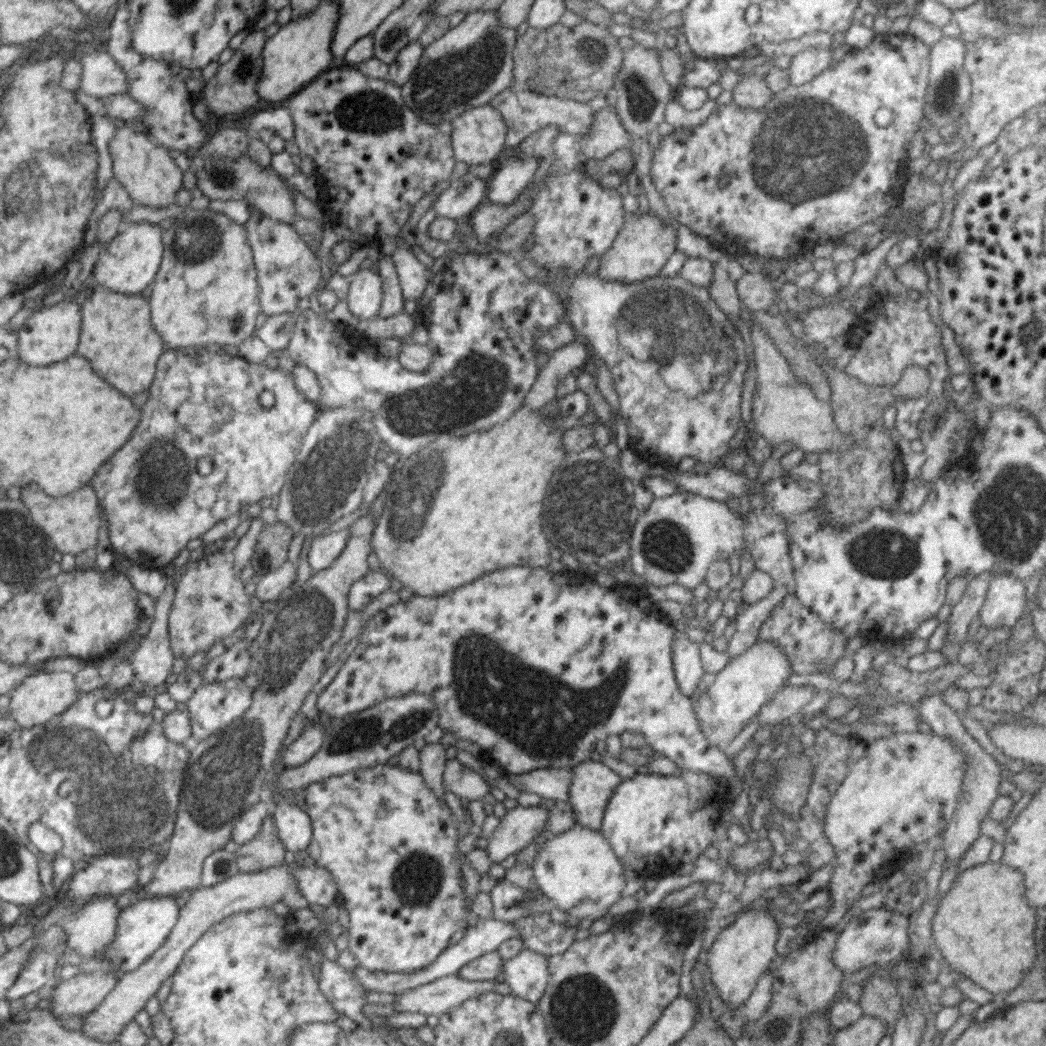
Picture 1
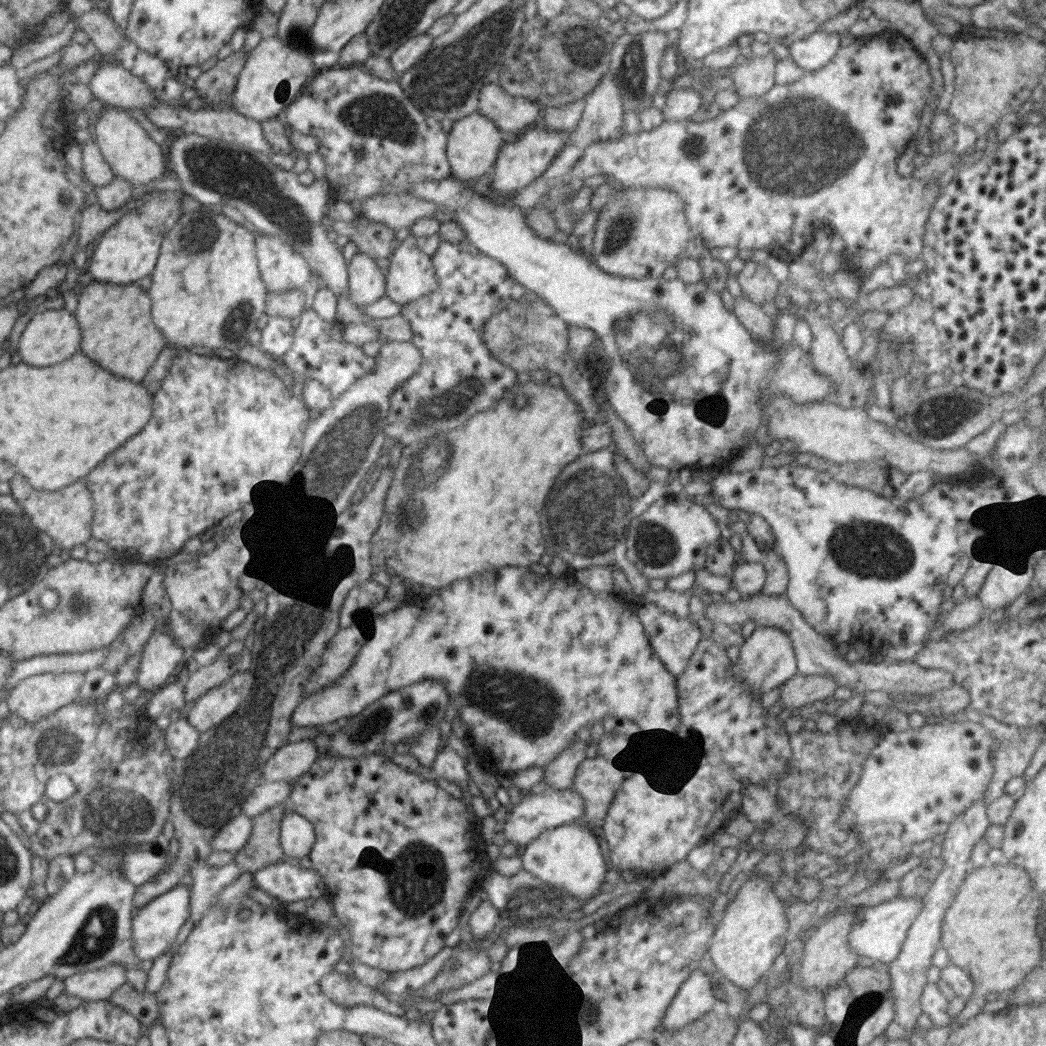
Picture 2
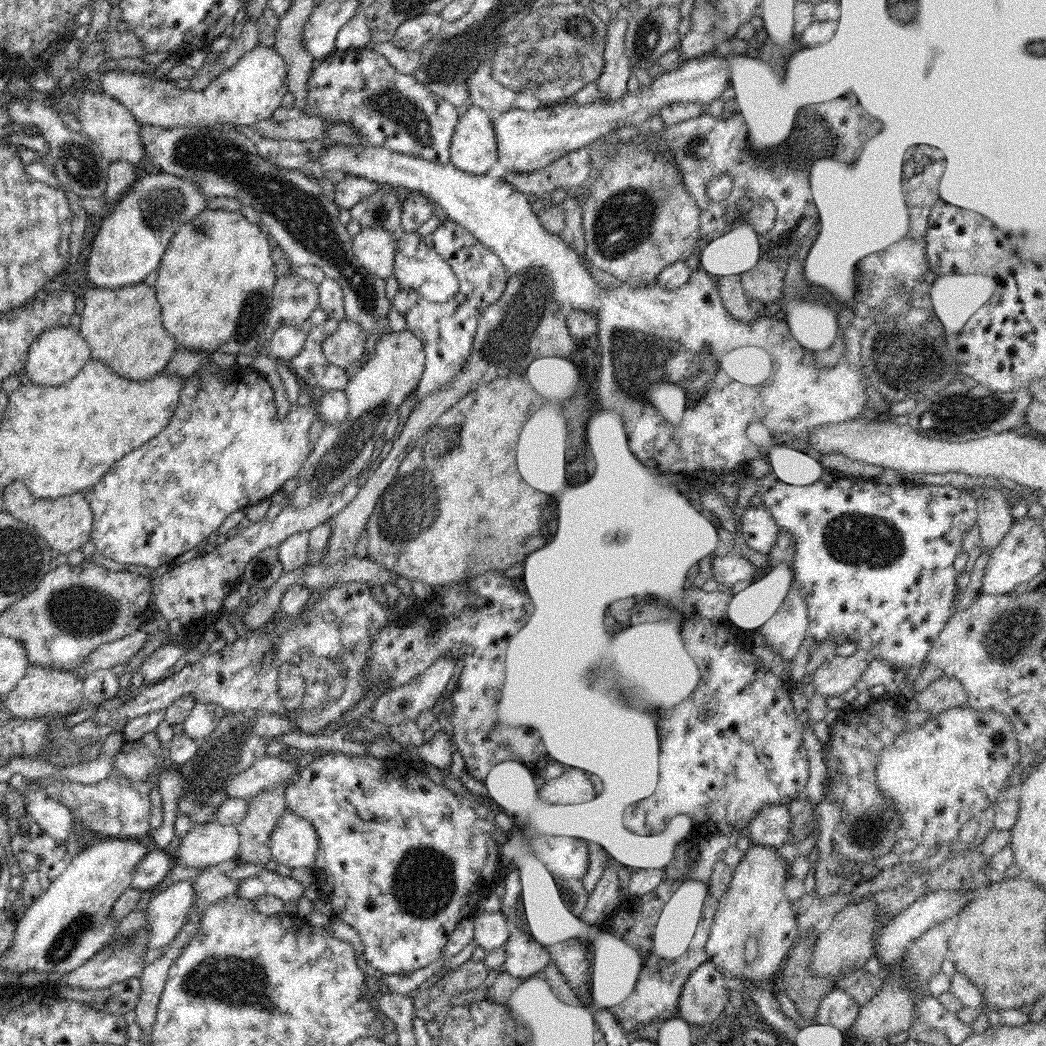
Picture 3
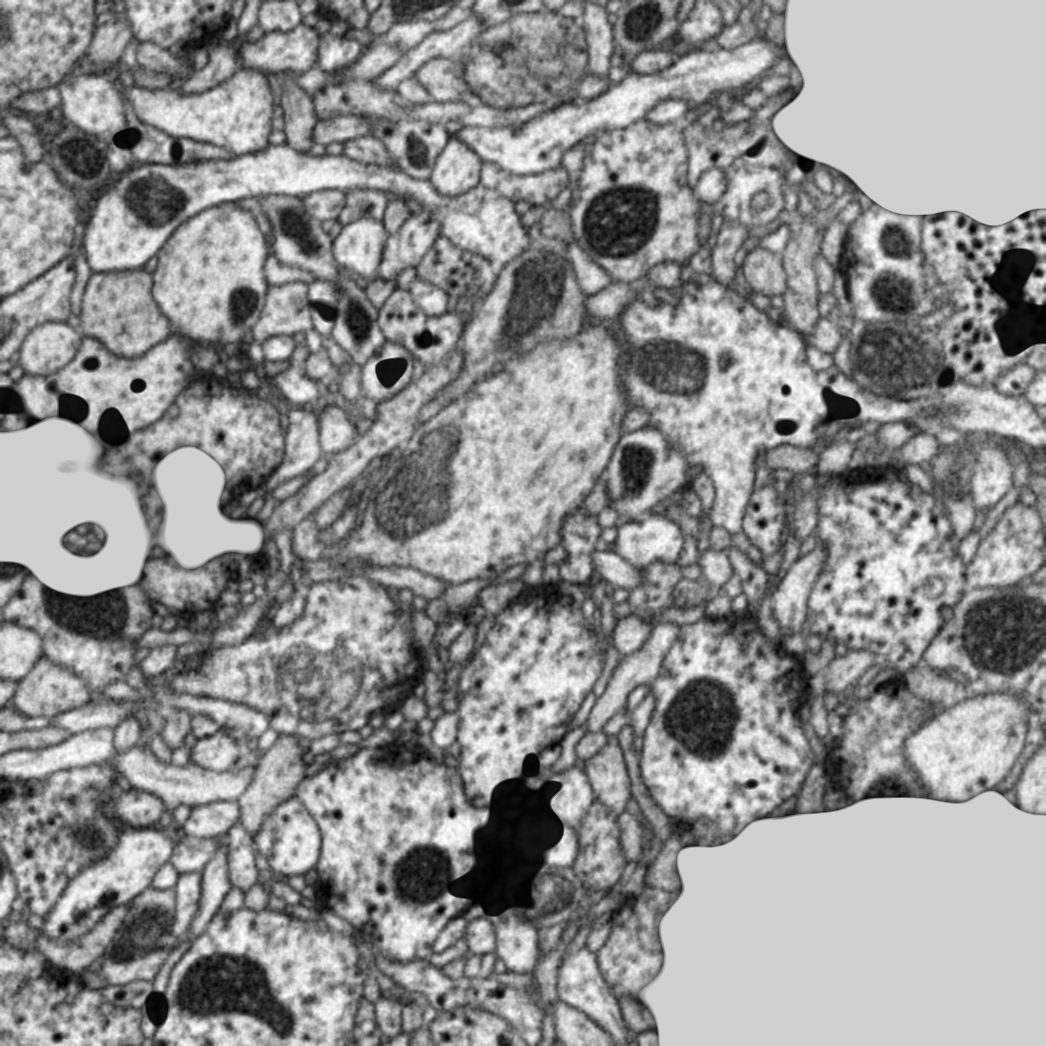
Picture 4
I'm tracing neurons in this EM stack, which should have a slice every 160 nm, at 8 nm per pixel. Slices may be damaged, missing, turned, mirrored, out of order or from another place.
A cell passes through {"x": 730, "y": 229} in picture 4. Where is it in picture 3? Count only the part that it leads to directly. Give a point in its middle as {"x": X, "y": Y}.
{"x": 732, "y": 297}

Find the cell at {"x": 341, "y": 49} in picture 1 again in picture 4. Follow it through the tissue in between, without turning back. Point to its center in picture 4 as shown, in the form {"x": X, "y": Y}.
{"x": 297, "y": 51}

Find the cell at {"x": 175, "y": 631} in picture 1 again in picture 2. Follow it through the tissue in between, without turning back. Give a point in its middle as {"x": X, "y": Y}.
{"x": 202, "y": 593}

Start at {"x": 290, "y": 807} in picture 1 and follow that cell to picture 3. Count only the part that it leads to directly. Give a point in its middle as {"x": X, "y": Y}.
{"x": 295, "y": 843}

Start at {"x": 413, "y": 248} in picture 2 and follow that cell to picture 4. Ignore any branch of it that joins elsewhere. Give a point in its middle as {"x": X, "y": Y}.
{"x": 434, "y": 303}

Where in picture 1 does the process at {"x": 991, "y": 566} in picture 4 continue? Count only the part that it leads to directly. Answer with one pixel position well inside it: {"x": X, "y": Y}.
{"x": 1006, "y": 600}

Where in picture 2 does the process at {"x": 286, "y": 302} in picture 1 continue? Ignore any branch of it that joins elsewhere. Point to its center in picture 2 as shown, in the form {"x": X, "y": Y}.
{"x": 282, "y": 269}

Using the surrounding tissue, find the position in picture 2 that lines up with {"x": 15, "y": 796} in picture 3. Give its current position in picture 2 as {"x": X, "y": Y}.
{"x": 24, "y": 795}

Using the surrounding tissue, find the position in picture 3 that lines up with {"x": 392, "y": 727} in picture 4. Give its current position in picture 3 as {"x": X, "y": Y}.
{"x": 384, "y": 732}

